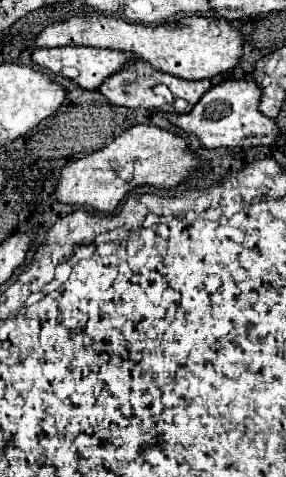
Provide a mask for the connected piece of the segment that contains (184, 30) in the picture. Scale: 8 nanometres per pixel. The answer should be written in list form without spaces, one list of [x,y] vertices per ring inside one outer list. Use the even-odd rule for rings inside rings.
[[[73,16],[65,22],[47,26],[37,36],[39,48],[53,48],[53,46],[93,46],[93,48],[113,48],[135,52],[141,60],[149,62],[161,72],[185,78],[185,80],[205,80],[225,72],[231,72],[239,66],[243,56],[243,36],[239,28],[229,24],[221,18],[221,26],[215,26],[215,18],[209,16],[187,16],[183,22],[167,22],[167,24],[133,24],[125,22],[123,18],[115,16]],[[219,32],[219,34],[217,34]]]

